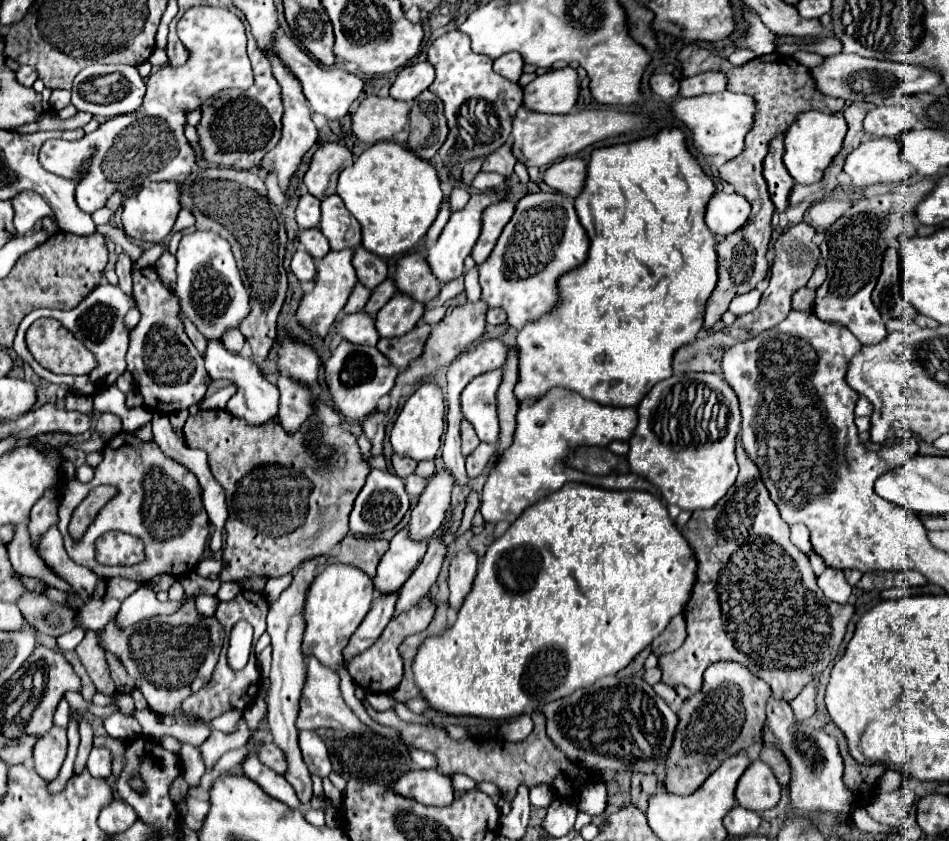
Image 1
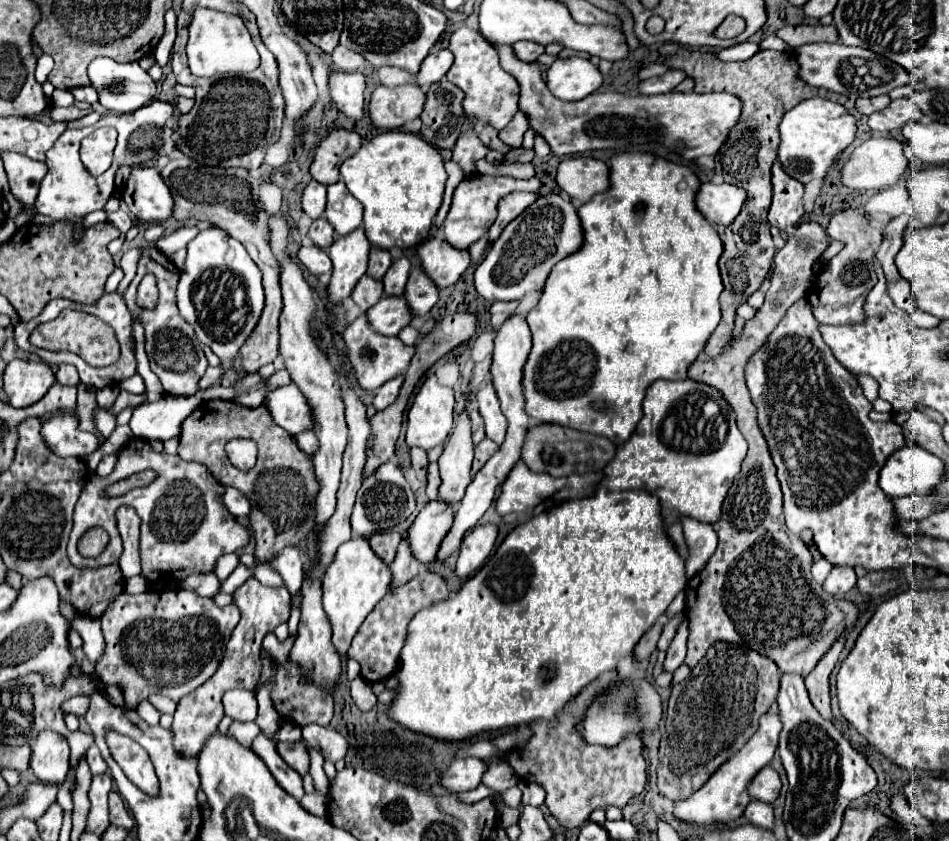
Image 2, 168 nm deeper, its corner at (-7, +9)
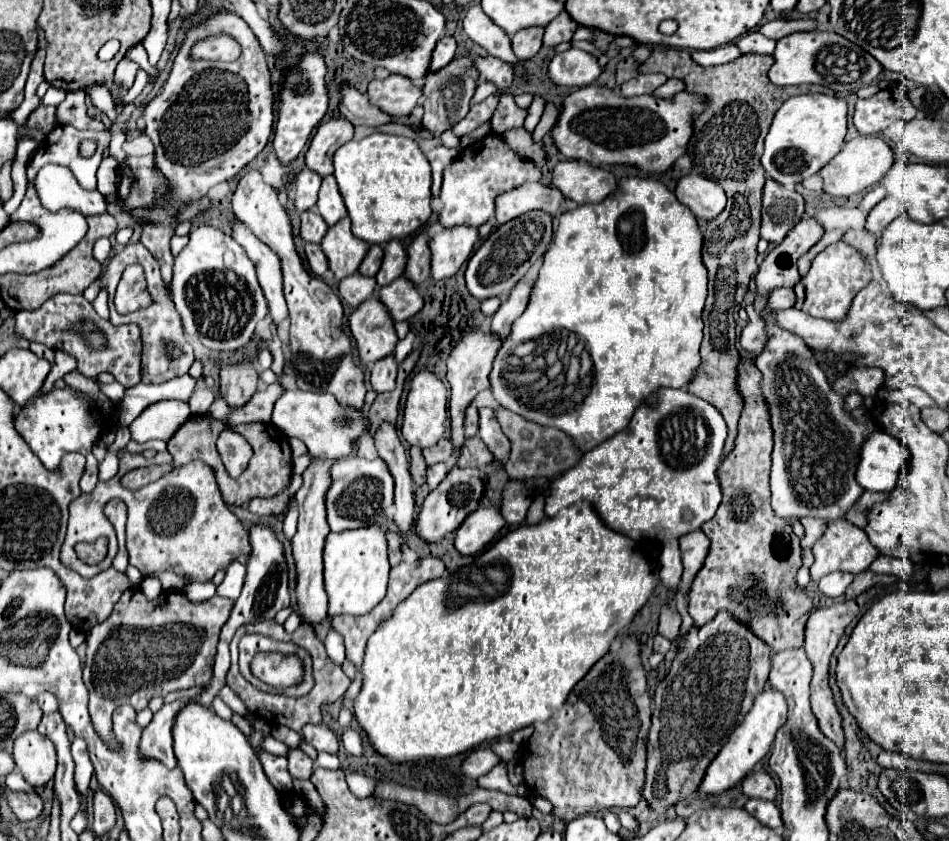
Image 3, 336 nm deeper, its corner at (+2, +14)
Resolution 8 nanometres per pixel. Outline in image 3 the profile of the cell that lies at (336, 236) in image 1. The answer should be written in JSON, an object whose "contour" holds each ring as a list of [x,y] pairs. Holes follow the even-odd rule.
{"contour":[[[326,176],[322,180],[322,188],[320,188],[320,198],[318,198],[318,212],[322,214],[322,218],[326,220],[328,226],[334,226],[334,222],[342,220],[344,216],[348,216],[346,204],[342,200],[342,194],[338,190],[336,178],[334,176]]]}

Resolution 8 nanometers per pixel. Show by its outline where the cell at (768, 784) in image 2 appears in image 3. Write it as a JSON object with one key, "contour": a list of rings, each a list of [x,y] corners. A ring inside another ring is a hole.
{"contour":[[[752,772],[742,780],[742,792],[748,798],[774,800],[776,798],[776,784],[766,772]]]}

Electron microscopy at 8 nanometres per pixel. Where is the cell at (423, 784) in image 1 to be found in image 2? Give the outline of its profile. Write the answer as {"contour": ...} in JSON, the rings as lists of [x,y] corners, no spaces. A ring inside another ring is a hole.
{"contour":[[[475,757],[457,759],[451,763],[451,767],[441,775],[441,787],[445,787],[451,793],[463,793],[471,791],[481,783],[481,775],[487,771],[485,763]]]}

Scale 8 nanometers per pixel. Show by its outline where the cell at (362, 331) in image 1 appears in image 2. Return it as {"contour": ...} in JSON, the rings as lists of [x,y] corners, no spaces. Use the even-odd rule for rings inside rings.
{"contour":[[[383,297],[377,305],[365,311],[369,325],[381,335],[397,335],[411,323],[411,313],[403,297]]]}

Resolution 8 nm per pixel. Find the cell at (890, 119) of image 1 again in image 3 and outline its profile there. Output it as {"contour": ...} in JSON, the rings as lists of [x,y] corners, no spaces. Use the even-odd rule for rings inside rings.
{"contour":[[[880,90],[874,98],[858,98],[852,122],[862,136],[872,136],[898,120],[912,120],[916,110],[906,94]]]}

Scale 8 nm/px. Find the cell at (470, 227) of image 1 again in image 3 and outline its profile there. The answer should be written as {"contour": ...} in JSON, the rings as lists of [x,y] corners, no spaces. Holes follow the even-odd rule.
{"contour":[[[490,134],[468,146],[466,150],[462,150],[458,154],[458,158],[448,164],[442,172],[442,192],[440,192],[440,200],[442,200],[442,212],[440,212],[440,224],[444,228],[452,228],[452,226],[482,226],[488,218],[494,216],[494,200],[496,196],[514,190],[516,186],[522,186],[524,182],[538,182],[542,178],[540,170],[524,160],[522,156],[518,156],[516,150],[512,150],[502,136],[494,136],[490,138]]]}

